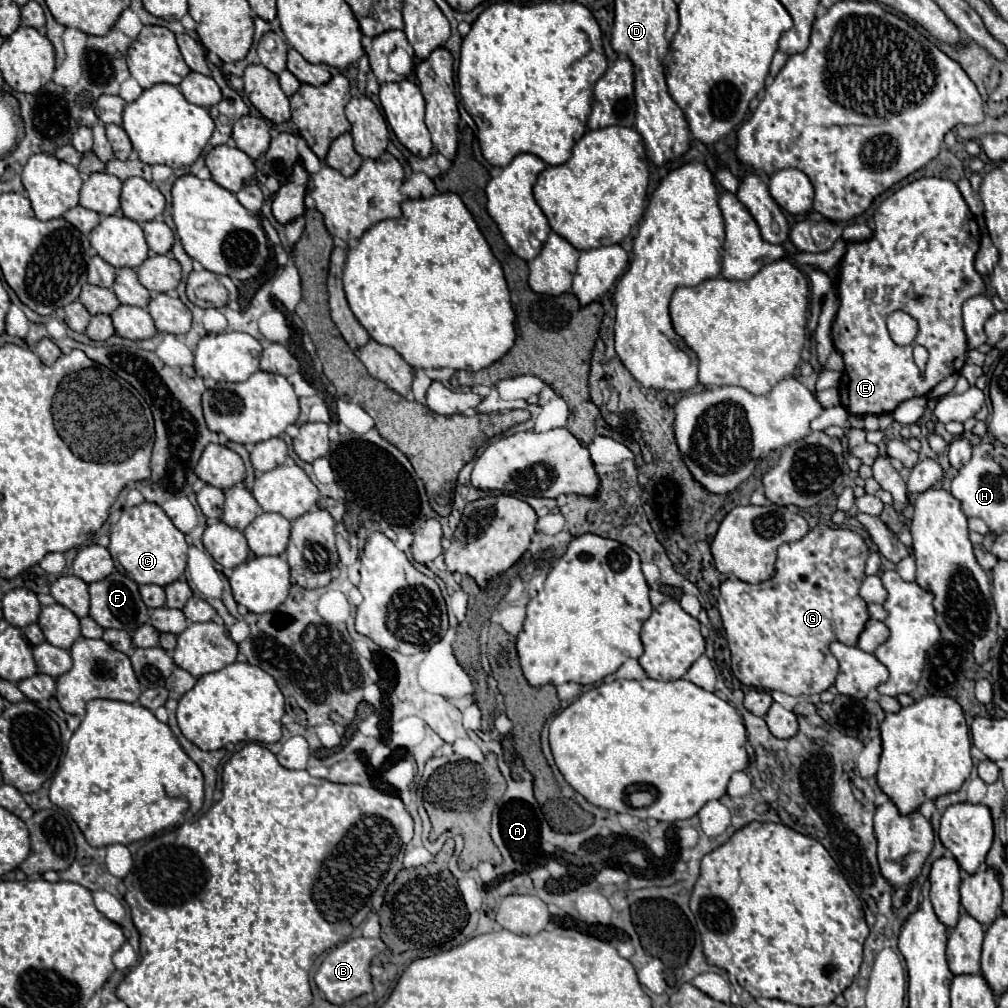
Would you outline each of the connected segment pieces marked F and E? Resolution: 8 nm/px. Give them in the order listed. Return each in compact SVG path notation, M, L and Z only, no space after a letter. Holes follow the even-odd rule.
M112 573L102 581L90 583L90 617L104 629L124 629L132 633L140 625L146 623L146 613L148 607L140 599L138 585L128 579L124 573Z
M922 177L890 195L874 211L874 235L868 241L848 243L846 255L838 273L838 297L840 307L832 323L834 347L844 357L844 375L840 381L840 403L854 415L880 415L894 411L902 401L928 395L944 377L958 373L966 363L968 345L962 323L962 303L974 295L984 293L984 279L974 269L974 255L980 245L980 231L970 213L956 183L948 179ZM902 309L918 321L918 335L912 345L896 345L886 331L886 317ZM922 345L928 351L928 363L924 371L918 369L912 357L912 347Z

